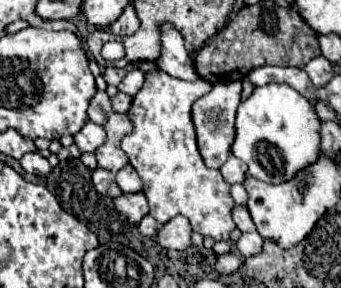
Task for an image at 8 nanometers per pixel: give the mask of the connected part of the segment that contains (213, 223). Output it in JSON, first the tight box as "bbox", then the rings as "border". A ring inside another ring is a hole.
{"bbox":[123,70,235,240],"border":[[[163,70],[147,72],[143,88],[133,96],[127,112],[131,120],[131,134],[123,138],[129,164],[143,180],[143,194],[149,200],[149,214],[165,224],[177,214],[189,218],[193,232],[211,236],[213,240],[229,240],[229,232],[235,228],[231,220],[231,208],[235,206],[229,184],[219,170],[209,170],[197,150],[195,126],[191,120],[191,106],[197,98],[205,96],[213,86],[199,78],[185,82],[169,76]]]}

